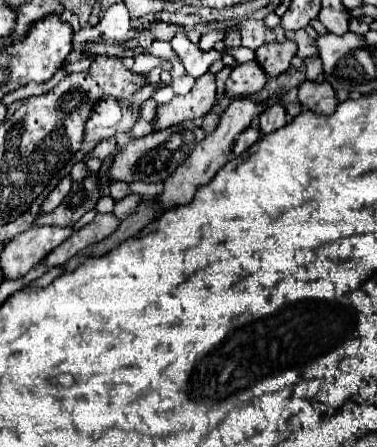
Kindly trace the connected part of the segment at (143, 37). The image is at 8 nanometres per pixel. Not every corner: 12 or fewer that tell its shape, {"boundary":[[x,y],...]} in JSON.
{"boundary":[[150,28],[136,30],[136,36],[126,40],[124,48],[148,48],[152,38]]}

